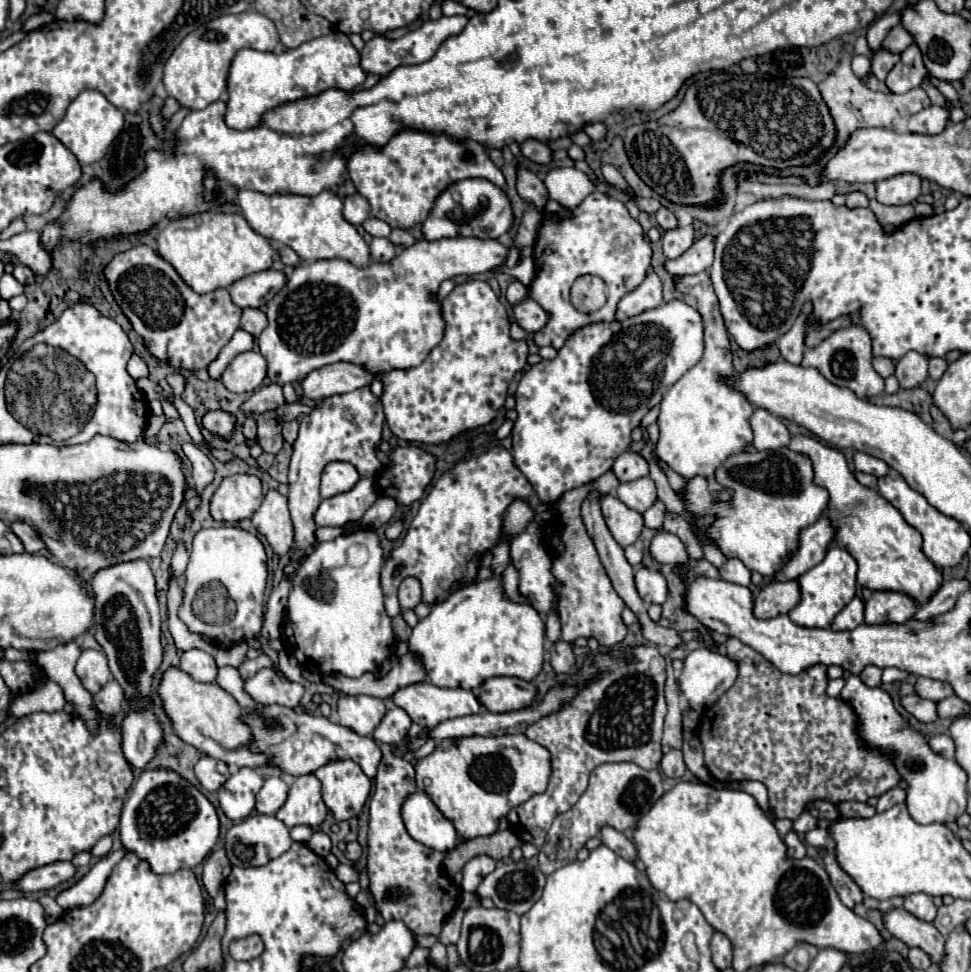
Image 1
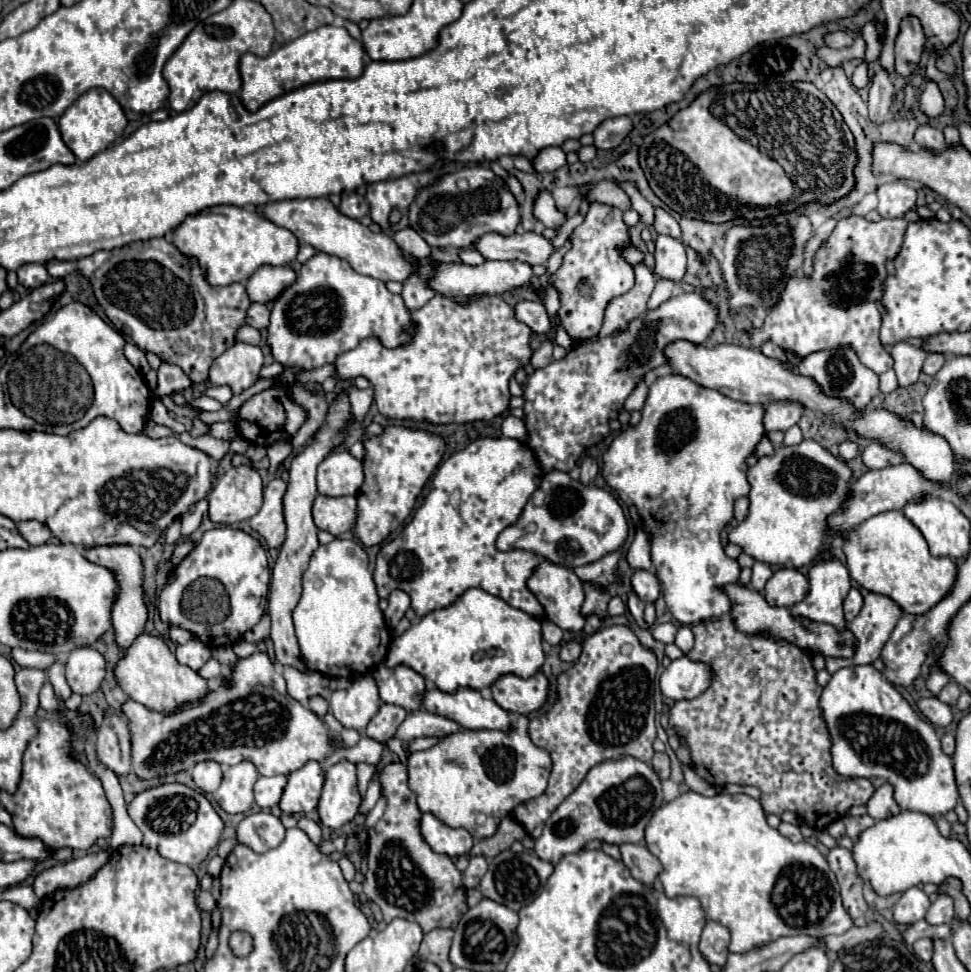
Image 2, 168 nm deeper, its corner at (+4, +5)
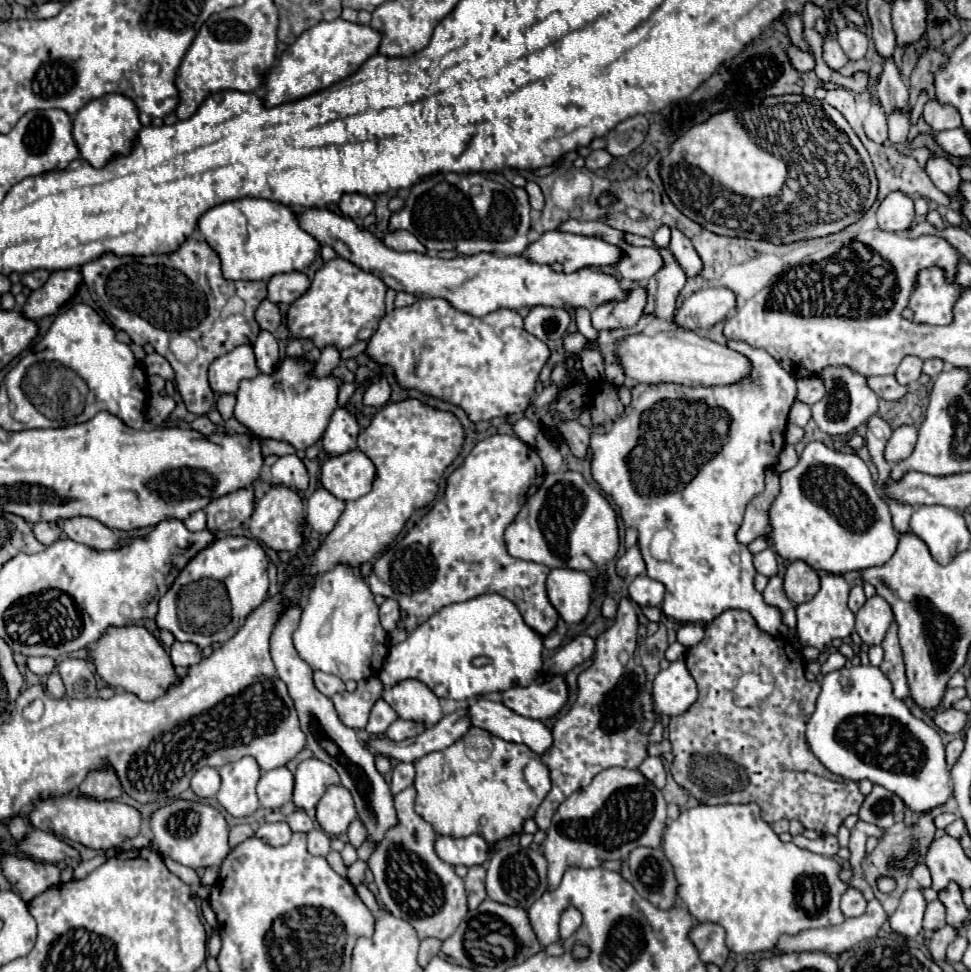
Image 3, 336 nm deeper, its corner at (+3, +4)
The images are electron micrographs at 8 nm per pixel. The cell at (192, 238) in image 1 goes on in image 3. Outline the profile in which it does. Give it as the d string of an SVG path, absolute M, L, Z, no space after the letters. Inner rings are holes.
M244 197L206 211L198 229L222 259L226 279L268 281L272 275L304 271L320 253L320 243L298 225L298 215L284 203Z

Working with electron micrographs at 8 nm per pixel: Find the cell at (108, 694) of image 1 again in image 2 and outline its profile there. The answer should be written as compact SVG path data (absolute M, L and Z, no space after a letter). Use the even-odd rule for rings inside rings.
M105 714L103 724L95 736L99 760L115 774L129 774L131 770L131 732L121 714Z

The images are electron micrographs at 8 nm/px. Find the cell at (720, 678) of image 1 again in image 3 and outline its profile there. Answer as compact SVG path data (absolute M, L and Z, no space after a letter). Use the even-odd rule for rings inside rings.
M682 659L672 661L666 669L662 669L652 685L654 713L664 713L668 717L682 715L696 701L698 689L696 681L686 669Z

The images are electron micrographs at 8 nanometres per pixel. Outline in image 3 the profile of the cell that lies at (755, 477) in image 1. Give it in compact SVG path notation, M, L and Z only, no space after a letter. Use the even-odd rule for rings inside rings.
M808 443L798 459L798 465L780 475L782 491L770 507L770 525L774 549L786 561L806 561L814 569L836 575L864 571L884 565L898 547L898 533L892 525L888 503L880 497L868 465L854 453L828 449L824 443Z

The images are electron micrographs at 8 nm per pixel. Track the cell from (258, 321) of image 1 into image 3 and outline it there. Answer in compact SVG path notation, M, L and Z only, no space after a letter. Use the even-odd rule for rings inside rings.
M264 299L264 303L260 303L258 311L256 311L256 321L262 329L274 333L276 327L282 323L282 315L276 303L272 303L270 299Z

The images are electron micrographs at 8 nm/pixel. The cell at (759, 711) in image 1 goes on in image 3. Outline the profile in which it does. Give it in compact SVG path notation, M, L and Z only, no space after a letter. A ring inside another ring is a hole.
M732 609L732 611L724 611L720 617L716 617L712 623L706 625L706 635L704 639L696 645L690 647L686 653L686 667L690 671L690 675L694 677L696 685L698 685L698 701L684 713L678 717L670 719L670 743L672 743L672 755L674 761L670 763L670 773L674 777L674 781L688 789L698 803L702 805L724 805L724 803L756 803L760 807L762 819L766 823L774 823L778 819L798 819L806 829L814 829L820 835L836 835L842 821L848 815L858 813L860 803L864 801L864 795L858 789L856 781L848 781L848 779L838 779L836 775L832 775L808 749L806 745L806 725L814 713L816 707L816 699L820 693L820 685L806 681L804 677L804 661L800 657L800 653L792 647L792 643L788 639L772 639L772 635L760 631L752 619L752 615L748 615L748 611L740 611L740 609Z

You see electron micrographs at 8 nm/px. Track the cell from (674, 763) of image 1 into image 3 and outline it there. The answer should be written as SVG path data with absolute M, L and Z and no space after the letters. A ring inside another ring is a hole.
M646 757L640 765L638 765L638 771L648 779L652 781L658 789L662 789L666 785L666 771L664 771L664 765L662 765L662 759L660 757Z

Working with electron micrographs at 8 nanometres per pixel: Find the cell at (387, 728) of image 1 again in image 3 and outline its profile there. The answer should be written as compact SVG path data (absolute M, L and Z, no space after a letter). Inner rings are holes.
M378 699L370 711L370 719L368 719L368 725L366 725L366 731L372 733L372 735L382 735L390 723L394 723L398 719L396 711L392 711L392 707L384 701L384 699Z

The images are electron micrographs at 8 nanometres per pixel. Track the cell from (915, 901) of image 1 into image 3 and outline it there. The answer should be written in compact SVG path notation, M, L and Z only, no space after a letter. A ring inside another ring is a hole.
M908 889L900 897L900 905L890 917L892 931L904 937L916 937L922 929L922 915L926 909L926 899L922 897L920 889Z

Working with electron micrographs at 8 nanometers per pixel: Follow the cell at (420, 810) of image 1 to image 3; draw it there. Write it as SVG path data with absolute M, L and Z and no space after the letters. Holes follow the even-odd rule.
M470 835L464 839L452 837L438 837L436 839L436 853L442 861L450 865L484 865L490 855L488 843L480 835Z

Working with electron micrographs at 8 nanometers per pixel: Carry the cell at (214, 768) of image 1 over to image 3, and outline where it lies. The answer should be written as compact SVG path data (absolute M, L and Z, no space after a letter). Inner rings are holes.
M202 767L200 771L196 771L196 775L192 777L192 791L196 797L200 799L208 799L214 797L220 789L220 775L216 769L212 767Z

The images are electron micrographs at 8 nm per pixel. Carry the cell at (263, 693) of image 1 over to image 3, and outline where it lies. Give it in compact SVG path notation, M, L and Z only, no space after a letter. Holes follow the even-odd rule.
M314 671L314 683L316 683L316 689L326 697L332 697L346 689L342 679L338 679L336 675L328 675L324 671Z

